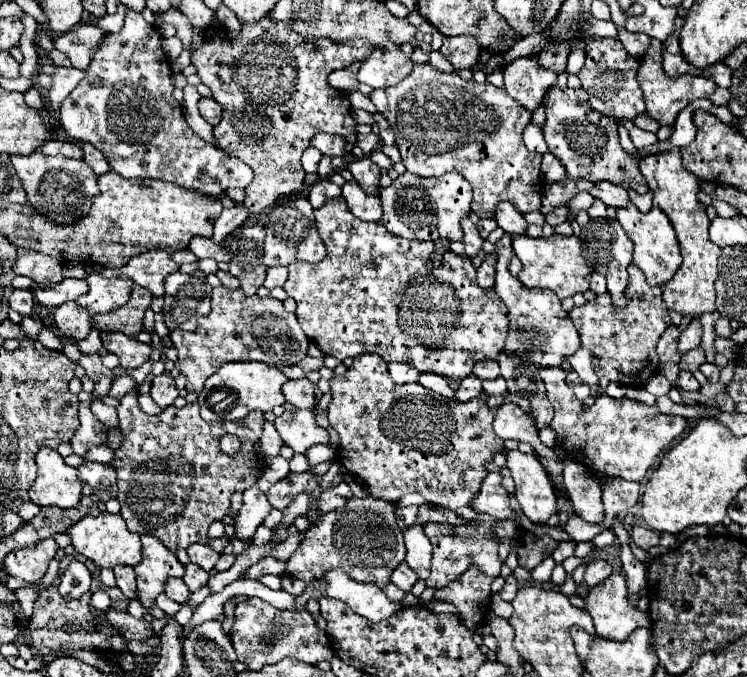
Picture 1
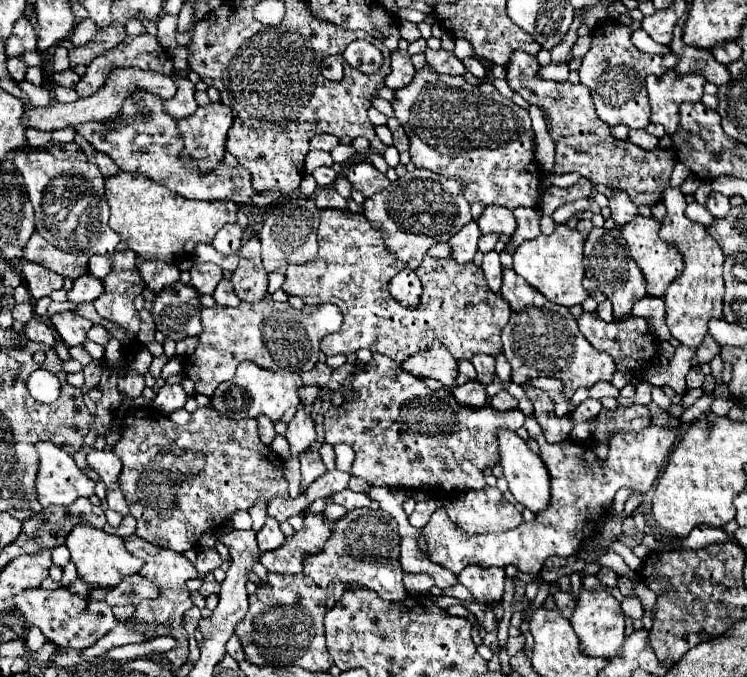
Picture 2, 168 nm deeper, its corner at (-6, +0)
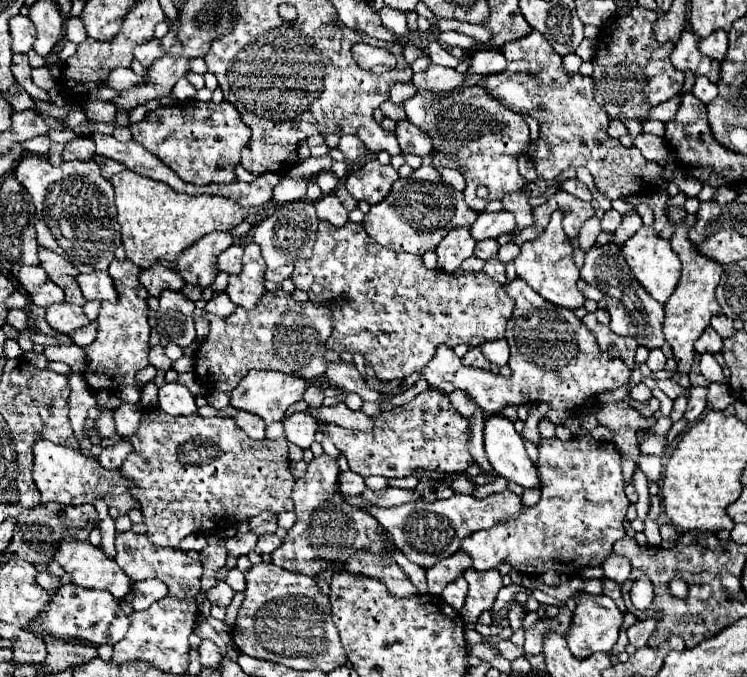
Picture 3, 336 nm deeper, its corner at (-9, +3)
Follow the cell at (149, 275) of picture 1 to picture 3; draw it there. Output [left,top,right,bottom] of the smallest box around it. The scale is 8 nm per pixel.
[140,264,184,296]

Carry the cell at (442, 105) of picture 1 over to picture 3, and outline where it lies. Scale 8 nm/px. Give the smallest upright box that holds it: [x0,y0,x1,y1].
[402,86,530,212]

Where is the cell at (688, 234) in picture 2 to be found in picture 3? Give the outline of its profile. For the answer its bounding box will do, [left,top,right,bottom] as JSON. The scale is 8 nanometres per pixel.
[664,206,722,374]

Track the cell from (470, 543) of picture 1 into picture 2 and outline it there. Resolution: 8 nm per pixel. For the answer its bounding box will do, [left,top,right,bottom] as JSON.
[325,353,525,494]

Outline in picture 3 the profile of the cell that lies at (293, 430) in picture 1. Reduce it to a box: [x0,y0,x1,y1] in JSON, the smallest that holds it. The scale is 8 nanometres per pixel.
[284,412,318,450]

